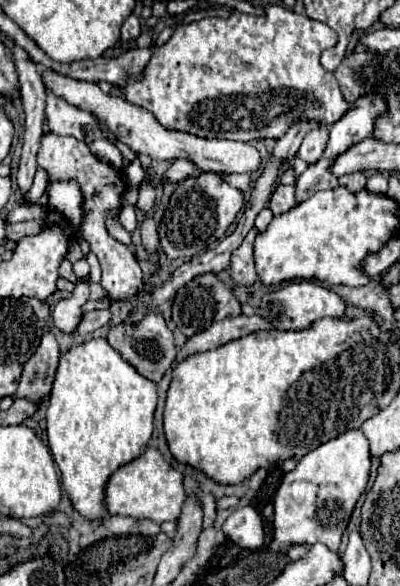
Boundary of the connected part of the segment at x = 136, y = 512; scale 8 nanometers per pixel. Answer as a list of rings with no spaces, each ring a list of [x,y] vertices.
[[[146,448],[136,460],[120,466],[106,482],[104,488],[104,506],[108,514],[130,516],[130,518],[148,518],[156,524],[178,520],[182,502],[186,500],[182,474],[164,462],[162,454],[156,448]]]

